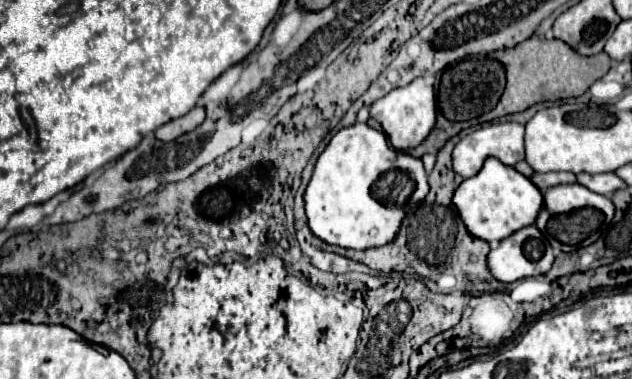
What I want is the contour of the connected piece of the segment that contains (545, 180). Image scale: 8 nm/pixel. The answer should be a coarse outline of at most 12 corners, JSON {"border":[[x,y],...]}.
{"border":[[536,173],[532,181],[542,193],[562,183],[576,183],[574,173]]}

